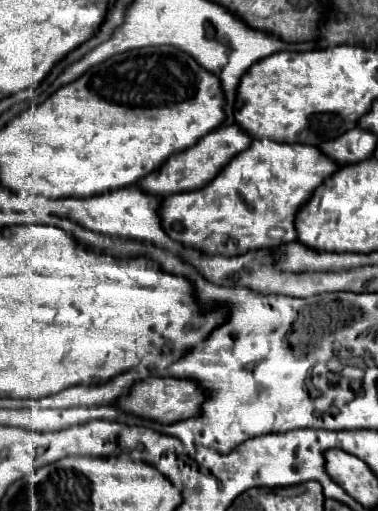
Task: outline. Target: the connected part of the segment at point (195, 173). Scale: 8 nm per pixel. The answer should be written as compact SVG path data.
M236 125L230 127L222 127L216 129L212 133L208 133L206 137L202 137L202 141L198 141L196 145L192 145L190 149L184 149L182 153L176 153L174 157L170 157L170 161L166 161L160 169L156 169L154 173L142 177L136 185L150 195L156 197L166 197L172 193L184 193L184 191L194 191L200 189L202 185L210 183L218 171L240 151L244 151L246 147L250 147L252 137L248 133L244 133L242 129L238 129Z

